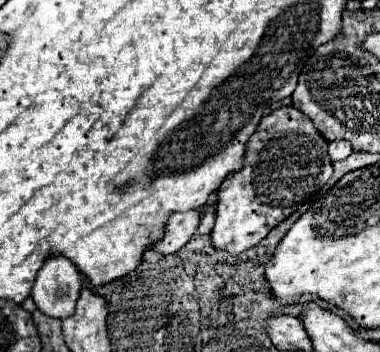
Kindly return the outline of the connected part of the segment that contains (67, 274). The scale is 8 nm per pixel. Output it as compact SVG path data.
M49 257L39 269L33 301L41 313L53 319L65 319L75 313L81 291L81 273L65 257Z

